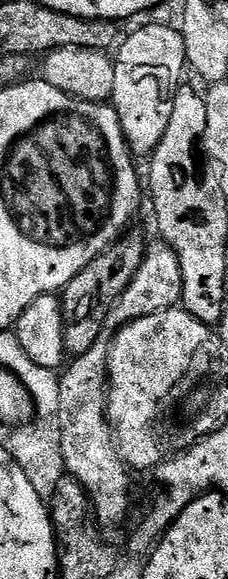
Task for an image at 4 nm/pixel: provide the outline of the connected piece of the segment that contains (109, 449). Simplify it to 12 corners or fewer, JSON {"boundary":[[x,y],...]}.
{"boundary":[[148,243],[85,354],[60,375],[66,473],[98,520],[129,508],[128,466],[106,419],[115,333],[172,309],[183,279],[176,252]]}

